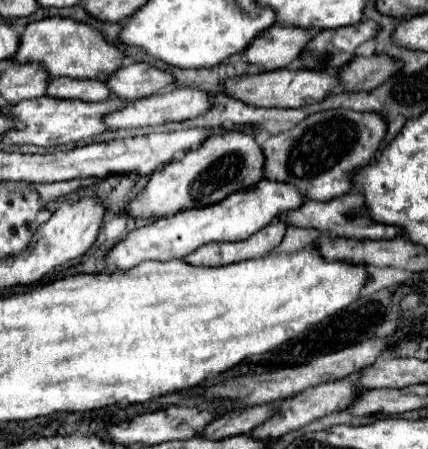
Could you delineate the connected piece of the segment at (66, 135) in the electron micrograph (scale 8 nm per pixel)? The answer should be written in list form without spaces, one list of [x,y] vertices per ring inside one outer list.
[[[52,97],[28,99],[18,105],[8,107],[8,111],[12,115],[16,115],[16,119],[26,123],[26,127],[20,131],[8,131],[8,135],[4,135],[4,139],[10,141],[12,145],[38,145],[38,147],[60,147],[66,143],[76,143],[80,139],[92,139],[92,137],[108,131],[108,127],[104,127],[102,119],[104,119],[104,115],[108,115],[108,111],[116,111],[116,107],[124,107],[124,99],[112,97],[112,99],[100,101],[100,103],[86,103],[86,101],[78,101],[78,99],[62,101],[62,99],[52,99]]]

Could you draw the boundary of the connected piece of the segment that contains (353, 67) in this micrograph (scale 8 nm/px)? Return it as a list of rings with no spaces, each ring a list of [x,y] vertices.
[[[370,55],[352,59],[348,67],[340,69],[340,79],[346,91],[370,91],[396,75],[396,71],[400,67],[388,55]]]

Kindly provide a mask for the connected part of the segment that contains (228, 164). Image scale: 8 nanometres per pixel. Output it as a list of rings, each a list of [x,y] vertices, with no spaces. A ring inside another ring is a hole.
[[[230,131],[208,137],[200,147],[186,151],[182,159],[174,159],[160,171],[150,175],[146,189],[126,205],[126,211],[134,217],[164,217],[174,215],[180,209],[206,207],[222,201],[234,191],[248,189],[264,177],[264,151],[250,133]]]

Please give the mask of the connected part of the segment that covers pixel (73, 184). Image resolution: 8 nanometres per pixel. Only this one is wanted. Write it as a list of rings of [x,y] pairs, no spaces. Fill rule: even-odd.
[[[64,181],[64,183],[48,183],[48,185],[34,185],[38,189],[38,193],[42,195],[42,199],[46,203],[50,203],[52,199],[56,199],[62,193],[70,193],[74,189],[78,189],[78,181]]]

